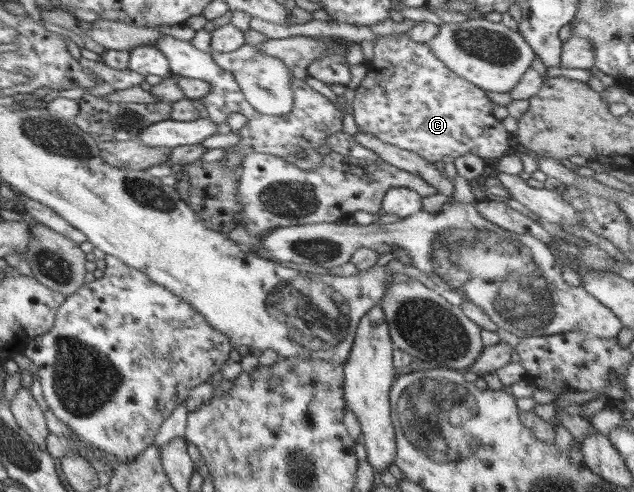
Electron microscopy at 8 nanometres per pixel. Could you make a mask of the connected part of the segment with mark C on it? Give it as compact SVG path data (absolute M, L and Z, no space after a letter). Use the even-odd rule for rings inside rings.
M389 34L382 36L374 44L374 57L372 60L365 62L368 73L366 73L366 77L360 86L355 89L356 97L354 97L354 101L352 101L352 109L354 110L353 116L354 121L358 127L358 131L360 133L368 133L368 135L372 135L372 137L376 137L376 139L382 143L386 143L386 145L392 145L394 147L398 147L400 149L404 149L424 158L424 160L432 162L433 164L436 161L442 161L444 163L452 163L460 156L468 155L476 155L478 157L482 157L485 159L496 159L501 158L503 155L507 155L511 152L510 145L512 143L511 137L506 129L502 126L500 120L496 119L492 114L492 109L495 104L488 99L486 93L480 89L480 87L473 85L470 81L459 77L454 73L454 70L448 69L442 61L438 60L437 57L431 52L429 45L426 43L416 42L406 34Z

